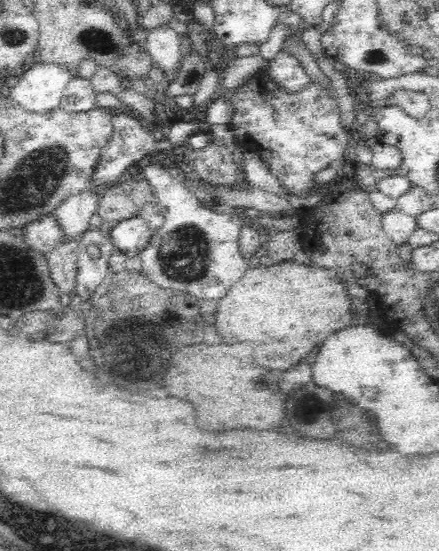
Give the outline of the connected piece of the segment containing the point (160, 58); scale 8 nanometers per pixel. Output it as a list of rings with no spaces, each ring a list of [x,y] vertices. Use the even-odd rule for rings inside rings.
[[[169,23],[147,29],[146,46],[154,60],[160,64],[161,72],[178,72],[182,64],[180,32]]]

